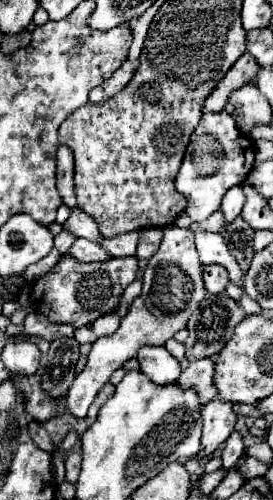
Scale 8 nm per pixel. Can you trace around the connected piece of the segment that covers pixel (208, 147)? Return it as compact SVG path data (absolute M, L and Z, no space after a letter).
M224 110L202 114L192 142L196 144L196 158L192 160L192 154L184 158L174 184L176 190L188 198L186 214L190 216L190 220L202 222L220 208L226 190L242 184L250 174L250 168L254 166L254 144L236 128L234 118Z

